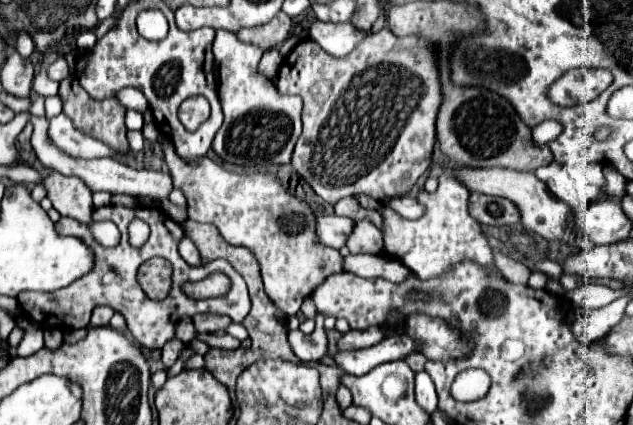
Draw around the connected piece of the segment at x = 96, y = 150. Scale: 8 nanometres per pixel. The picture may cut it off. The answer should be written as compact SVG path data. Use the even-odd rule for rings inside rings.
M60 113L50 119L48 139L52 145L56 145L60 151L64 151L70 157L82 157L82 159L96 159L96 157L114 157L116 151L112 151L108 145L86 137L84 133L78 133L72 125L72 121Z

